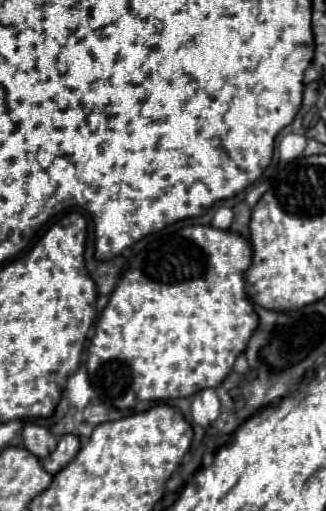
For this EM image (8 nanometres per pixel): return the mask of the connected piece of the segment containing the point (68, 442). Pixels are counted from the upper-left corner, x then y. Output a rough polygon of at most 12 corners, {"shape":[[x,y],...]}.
{"shape":[[73,434],[59,438],[51,462],[41,462],[49,474],[57,474],[81,448]]}

